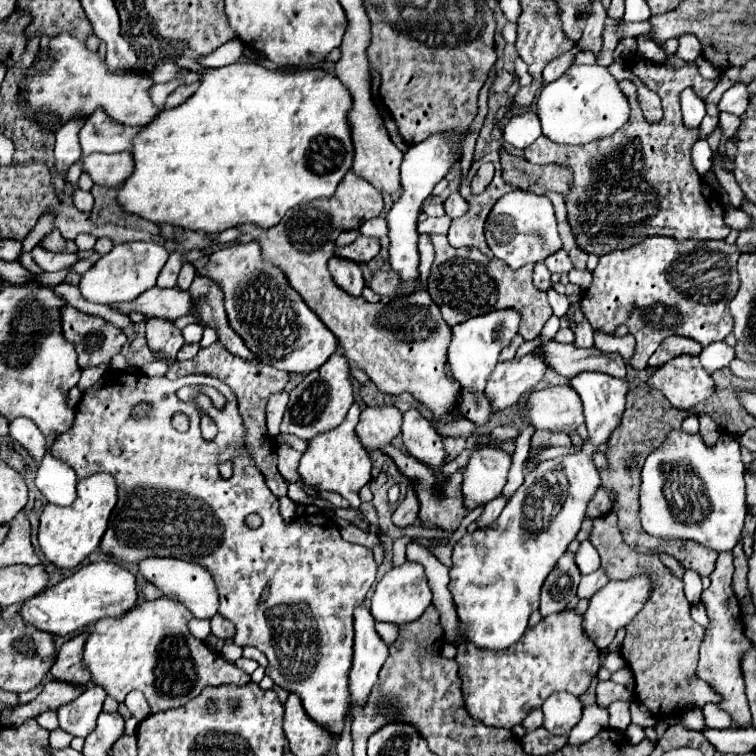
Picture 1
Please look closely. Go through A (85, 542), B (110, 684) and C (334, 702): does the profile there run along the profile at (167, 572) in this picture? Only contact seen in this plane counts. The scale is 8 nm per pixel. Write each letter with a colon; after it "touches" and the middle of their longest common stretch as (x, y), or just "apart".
A: apart
B: touches (180, 603)
C: touches (195, 563)

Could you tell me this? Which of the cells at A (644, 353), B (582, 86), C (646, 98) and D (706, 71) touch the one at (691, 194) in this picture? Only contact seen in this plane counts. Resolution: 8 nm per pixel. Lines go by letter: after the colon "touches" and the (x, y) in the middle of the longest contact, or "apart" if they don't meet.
A: touches (663, 235)
B: touches (602, 137)
C: touches (660, 102)
D: touches (701, 75)

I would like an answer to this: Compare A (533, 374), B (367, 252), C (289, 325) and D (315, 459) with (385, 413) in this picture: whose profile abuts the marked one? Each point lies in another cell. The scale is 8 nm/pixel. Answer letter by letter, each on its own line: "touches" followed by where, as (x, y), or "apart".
A: apart
B: apart
C: apart
D: touches (358, 435)

